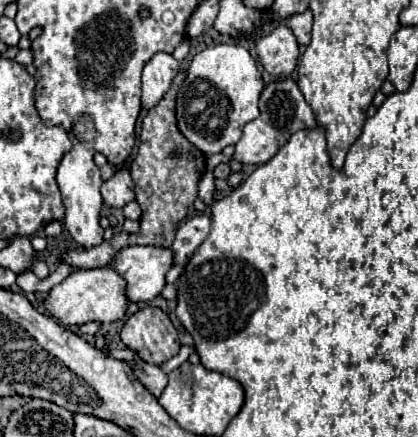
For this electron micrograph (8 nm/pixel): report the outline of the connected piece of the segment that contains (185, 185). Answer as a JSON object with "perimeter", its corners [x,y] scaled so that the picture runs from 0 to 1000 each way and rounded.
{"perimeter":[[[426,169],[411,201],[397,211],[388,233],[364,247],[340,275],[335,302],[335,334],[325,362],[311,371],[311,398],[325,421],[325,462],[340,476],[335,494],[335,531],[325,535],[273,535],[263,549],[244,554],[239,563],[220,568],[182,568],[163,572],[144,586],[144,600],[167,604],[177,618],[211,618],[211,613],[249,613],[263,604],[268,586],[311,558],[359,558],[383,568],[407,568],[416,554],[421,522],[435,503],[450,499],[459,485],[459,467],[474,449],[474,416],[493,394],[493,357],[469,343],[426,297],[421,288],[421,215],[431,201],[440,169]]]}

